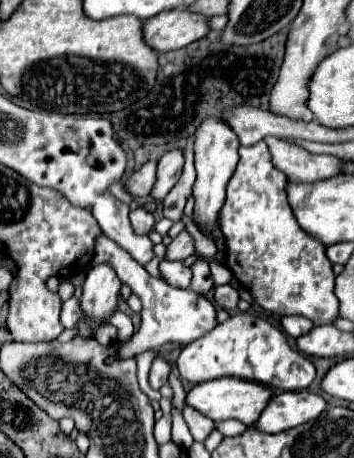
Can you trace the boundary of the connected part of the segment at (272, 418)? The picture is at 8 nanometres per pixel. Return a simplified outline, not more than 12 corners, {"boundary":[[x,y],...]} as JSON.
{"boundary":[[310,391],[274,395],[248,429],[280,433],[316,419],[326,401]]}

